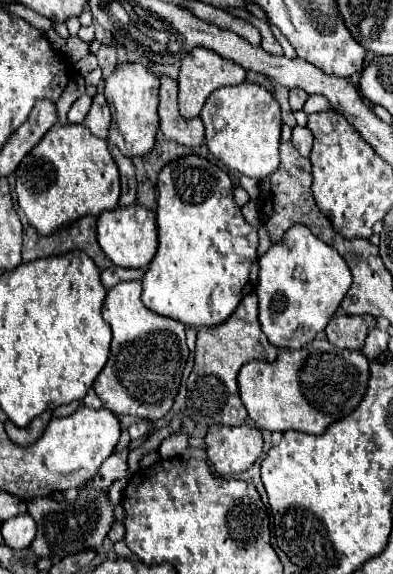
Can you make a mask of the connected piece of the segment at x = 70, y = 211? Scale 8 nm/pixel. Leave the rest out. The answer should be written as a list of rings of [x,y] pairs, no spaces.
[[[84,124],[52,126],[42,142],[22,160],[16,176],[20,208],[38,234],[54,234],[54,230],[74,222],[74,218],[82,218],[82,214],[100,216],[118,206],[118,166],[108,150],[108,142],[90,134]]]

